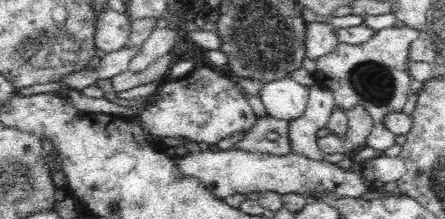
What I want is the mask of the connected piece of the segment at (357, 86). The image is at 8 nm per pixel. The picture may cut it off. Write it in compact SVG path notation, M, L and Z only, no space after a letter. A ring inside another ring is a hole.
M406 27L384 28L375 31L374 36L360 44L340 43L336 50L328 52L326 56L316 59L313 77L316 85L330 89L335 98L335 104L344 112L354 107L364 107L373 118L374 127L372 134L365 140L365 146L376 150L386 150L394 142L394 134L387 130L383 118L390 112L402 112L413 78L409 72L409 50L413 40L423 35L418 29Z

